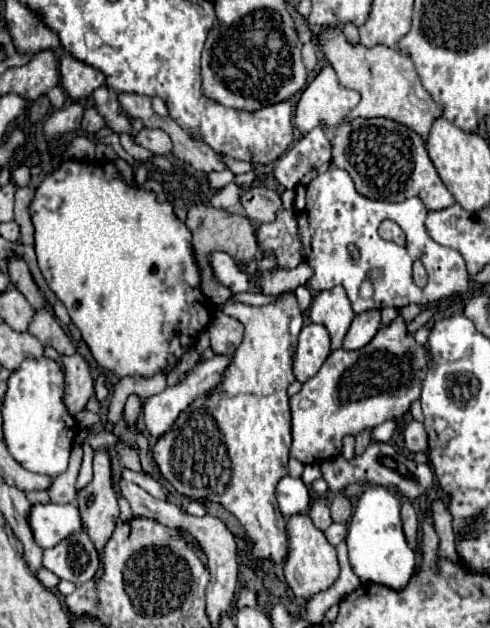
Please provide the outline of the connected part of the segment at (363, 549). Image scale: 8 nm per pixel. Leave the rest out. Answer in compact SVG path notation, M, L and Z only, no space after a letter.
M373 485L363 491L359 503L353 511L347 531L347 549L349 563L353 573L361 579L361 583L377 583L389 589L405 589L409 577L415 573L415 551L405 541L403 523L399 517L401 501L387 487Z

